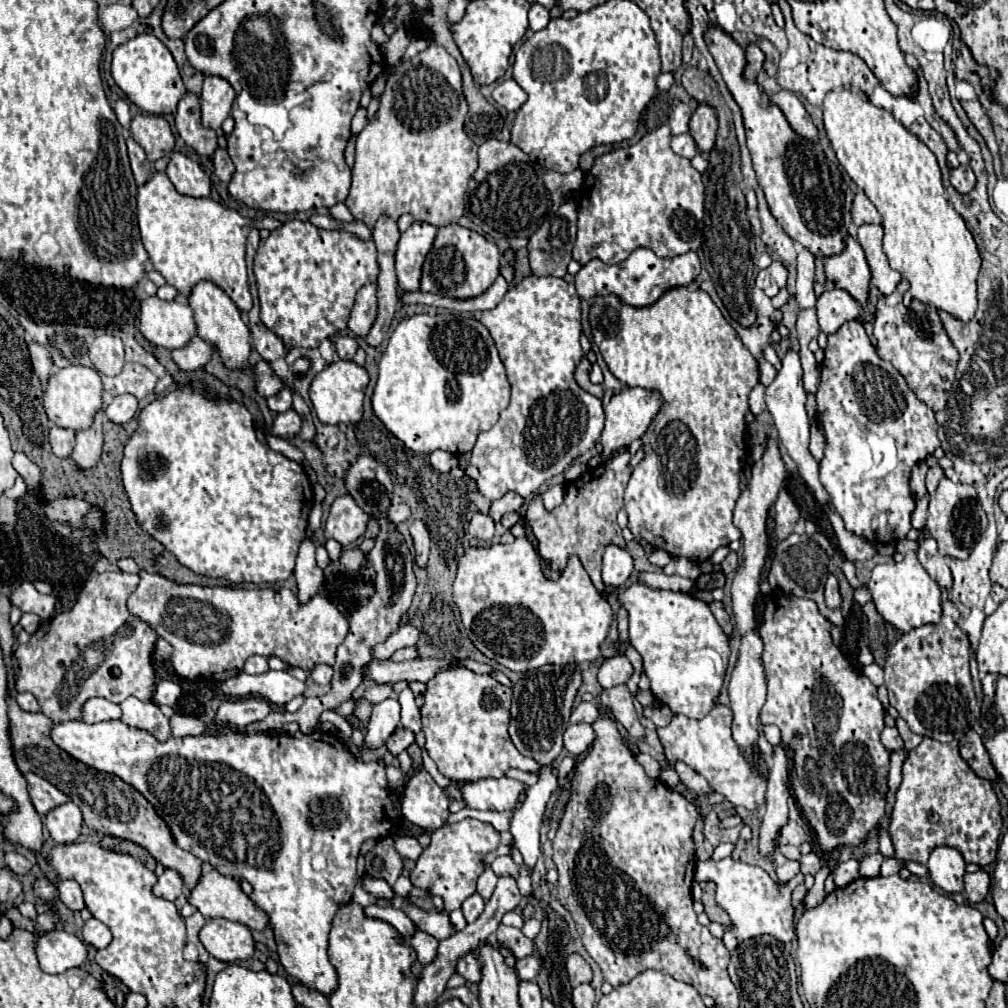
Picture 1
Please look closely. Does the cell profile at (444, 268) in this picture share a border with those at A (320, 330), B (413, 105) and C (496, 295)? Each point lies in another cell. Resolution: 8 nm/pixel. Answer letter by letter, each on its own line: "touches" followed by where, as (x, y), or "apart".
A: apart
B: touches (447, 224)
C: touches (462, 298)

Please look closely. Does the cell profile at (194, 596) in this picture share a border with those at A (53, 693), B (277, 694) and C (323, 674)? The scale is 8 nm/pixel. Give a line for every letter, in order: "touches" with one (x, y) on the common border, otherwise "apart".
A: touches (138, 615)
B: touches (231, 676)
C: touches (320, 663)

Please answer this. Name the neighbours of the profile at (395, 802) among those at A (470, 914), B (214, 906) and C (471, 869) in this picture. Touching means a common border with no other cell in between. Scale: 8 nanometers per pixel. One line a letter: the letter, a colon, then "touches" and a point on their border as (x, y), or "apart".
A: apart
B: touches (259, 908)
C: touches (438, 828)

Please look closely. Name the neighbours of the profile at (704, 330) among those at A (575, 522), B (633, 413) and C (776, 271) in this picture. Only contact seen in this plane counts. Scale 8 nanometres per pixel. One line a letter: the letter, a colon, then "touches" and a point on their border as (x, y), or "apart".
A: touches (625, 487)
B: touches (660, 407)
C: apart

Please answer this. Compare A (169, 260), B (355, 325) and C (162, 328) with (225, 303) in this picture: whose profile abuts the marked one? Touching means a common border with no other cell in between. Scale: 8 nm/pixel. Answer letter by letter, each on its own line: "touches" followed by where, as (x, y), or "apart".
A: touches (222, 290)
B: apart
C: touches (193, 318)

